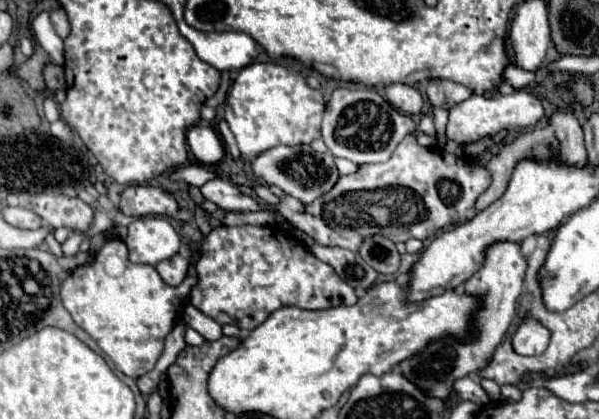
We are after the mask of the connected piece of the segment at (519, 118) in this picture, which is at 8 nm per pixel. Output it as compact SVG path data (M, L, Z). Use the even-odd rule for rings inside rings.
M517 90L515 94L509 94L509 96L503 96L497 92L493 98L473 94L471 98L463 100L461 104L457 104L449 110L447 138L455 140L459 144L469 144L469 142L477 142L485 136L495 136L501 130L533 126L533 124L537 124L537 120L541 116L543 116L541 102L535 96L527 94L525 90Z

